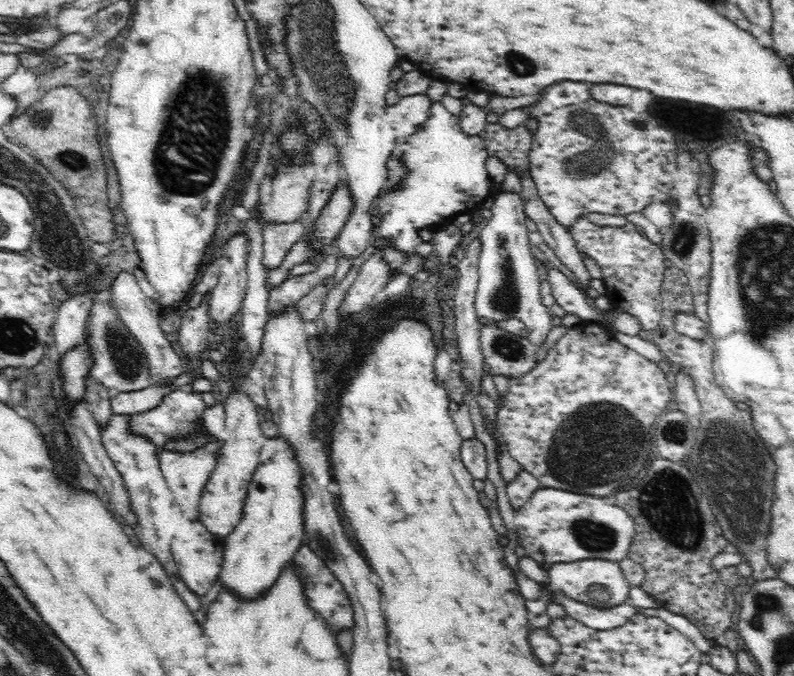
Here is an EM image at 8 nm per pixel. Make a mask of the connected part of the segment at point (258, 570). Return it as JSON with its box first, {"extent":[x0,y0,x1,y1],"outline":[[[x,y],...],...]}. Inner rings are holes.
{"extent":[220,438,306,598],"outline":[[[285,438],[268,439],[260,449],[259,466],[248,486],[243,517],[224,540],[220,580],[239,598],[256,598],[274,586],[278,576],[306,543],[304,478],[297,452]]]}

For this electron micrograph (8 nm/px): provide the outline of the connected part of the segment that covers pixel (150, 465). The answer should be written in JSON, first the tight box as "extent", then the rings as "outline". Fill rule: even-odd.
{"extent":[100,415,200,610],"outline":[[[113,415],[108,420],[108,424],[100,428],[100,438],[103,440],[103,445],[109,457],[114,461],[116,469],[120,471],[126,489],[130,493],[132,509],[136,510],[136,514],[140,518],[138,531],[142,532],[142,538],[152,548],[152,554],[160,560],[160,564],[168,572],[174,588],[180,592],[180,596],[184,598],[188,608],[198,610],[200,608],[200,598],[188,588],[184,579],[178,576],[179,568],[176,566],[172,554],[171,543],[174,542],[174,532],[172,530],[174,526],[178,526],[178,520],[182,518],[182,509],[176,505],[176,498],[170,491],[166,478],[159,468],[158,448],[152,446],[152,443],[146,441],[146,439],[132,435],[130,429],[128,429],[128,422],[130,422],[129,416]]]}

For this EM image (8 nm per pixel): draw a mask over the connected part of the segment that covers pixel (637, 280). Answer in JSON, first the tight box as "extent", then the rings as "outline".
{"extent":[570,218,665,330],"outline":[[[588,218],[578,219],[570,226],[570,234],[581,254],[591,256],[604,273],[606,296],[612,308],[635,316],[643,330],[659,330],[664,316],[660,308],[660,284],[664,280],[665,254],[661,247],[650,242],[633,223],[627,221],[622,227],[603,227]]]}

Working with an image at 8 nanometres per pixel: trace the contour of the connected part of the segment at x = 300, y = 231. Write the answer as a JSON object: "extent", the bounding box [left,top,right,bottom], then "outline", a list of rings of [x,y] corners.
{"extent":[262,223,306,271],"outline":[[[302,223],[266,225],[262,236],[264,238],[262,265],[267,271],[274,271],[284,264],[288,251],[300,239],[306,237],[306,229]]]}

